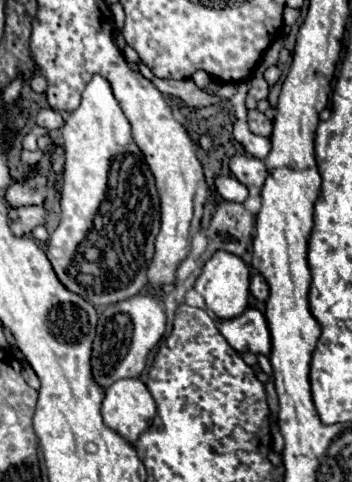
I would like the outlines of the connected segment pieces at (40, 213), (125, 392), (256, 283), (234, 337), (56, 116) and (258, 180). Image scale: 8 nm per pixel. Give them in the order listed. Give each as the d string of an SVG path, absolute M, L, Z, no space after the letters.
M26 206L26 208L10 208L10 228L16 236L28 236L36 226L46 222L46 208L44 206Z
M140 378L116 380L106 388L102 418L106 426L120 432L130 444L144 432L156 414L156 404Z
M254 274L252 280L250 280L250 294L258 300L258 302L264 302L268 298L268 284L264 280L264 276L260 274Z
M246 308L236 318L216 320L216 326L220 334L228 340L228 344L238 352L252 352L252 354L270 352L268 326L262 320L262 312L258 312L256 308Z
M44 108L44 110L40 110L38 116L36 116L36 124L38 124L38 126L44 126L44 128L48 128L48 130L56 130L56 128L62 128L62 126L64 126L64 120L62 120L60 112L56 112L56 110L52 110L52 108Z
M240 154L240 156L232 156L232 160L228 162L232 174L244 184L244 186L262 186L268 172L264 168L264 162L248 156L248 154Z

